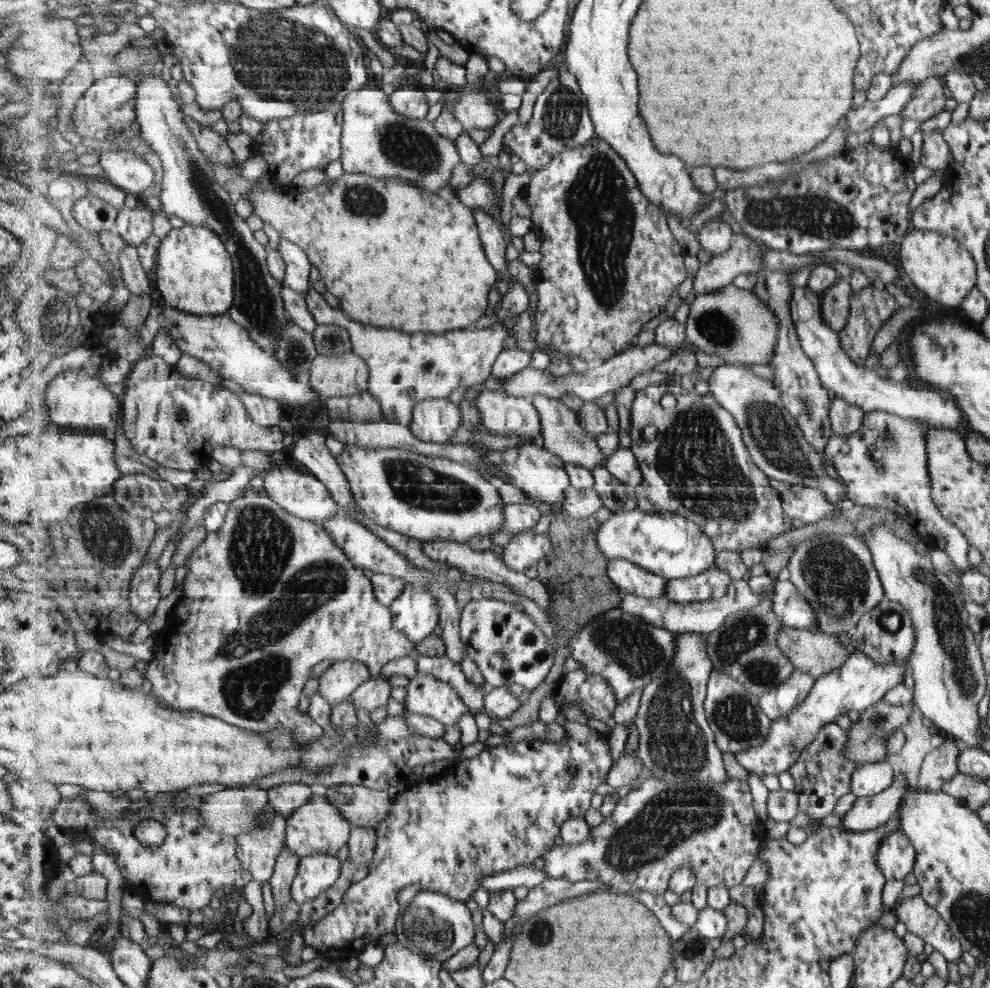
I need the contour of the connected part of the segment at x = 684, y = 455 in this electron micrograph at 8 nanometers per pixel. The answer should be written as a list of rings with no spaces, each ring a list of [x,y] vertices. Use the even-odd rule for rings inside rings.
[[[674,383],[672,385],[660,384],[658,386],[650,386],[645,389],[638,391],[638,396],[635,396],[635,403],[631,408],[631,418],[633,426],[631,427],[631,447],[630,449],[635,453],[637,460],[639,461],[639,466],[641,467],[644,479],[643,482],[632,491],[632,494],[637,498],[637,506],[643,509],[647,513],[658,513],[659,511],[669,511],[679,516],[689,518],[695,524],[702,527],[702,529],[711,537],[711,540],[715,544],[715,549],[718,552],[729,552],[740,553],[747,548],[759,549],[763,544],[771,542],[773,538],[781,536],[783,532],[792,528],[788,516],[783,508],[782,493],[779,490],[775,490],[769,482],[770,476],[754,461],[751,456],[750,450],[747,448],[746,442],[743,438],[743,433],[741,428],[739,428],[738,423],[731,413],[729,413],[724,407],[719,405],[719,401],[715,399],[712,393],[708,392],[704,395],[699,395],[696,391],[687,391],[683,389],[679,383]],[[667,393],[672,393],[677,401],[673,412],[663,408],[659,402],[661,398]]]

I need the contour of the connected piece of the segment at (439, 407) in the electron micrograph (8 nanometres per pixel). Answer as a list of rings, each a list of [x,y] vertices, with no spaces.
[[[431,398],[416,406],[410,427],[423,442],[446,443],[461,424],[459,405],[448,398]]]

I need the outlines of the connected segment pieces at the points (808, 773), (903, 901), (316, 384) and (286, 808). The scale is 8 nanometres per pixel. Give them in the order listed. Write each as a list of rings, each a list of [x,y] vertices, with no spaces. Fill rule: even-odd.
[[[827,723],[819,731],[815,742],[803,750],[799,756],[799,762],[791,766],[788,773],[794,780],[794,791],[800,797],[800,812],[809,814],[813,820],[821,820],[831,816],[839,798],[853,792],[851,789],[852,776],[859,768],[857,763],[847,759],[845,750],[847,750],[848,731],[843,730],[836,723]]]
[[[918,895],[913,898],[898,897],[892,910],[907,931],[930,944],[945,961],[956,963],[957,958],[960,959],[963,948],[959,941],[951,934],[942,918]]]
[[[353,352],[349,355],[325,356],[318,354],[315,360],[313,360],[309,370],[309,384],[326,398],[334,396],[346,397],[351,394],[357,395],[367,391],[367,388],[369,388],[369,376],[371,376],[369,372],[371,372],[371,370],[369,370],[367,361],[361,358],[361,356],[355,355]]]
[[[281,784],[273,786],[268,790],[270,805],[275,808],[279,816],[291,817],[291,814],[304,806],[313,796],[309,785],[303,784]]]

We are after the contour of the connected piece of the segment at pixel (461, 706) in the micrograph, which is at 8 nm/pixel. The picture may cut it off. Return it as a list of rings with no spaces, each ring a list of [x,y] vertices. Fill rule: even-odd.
[[[418,672],[409,680],[405,704],[406,711],[431,716],[445,725],[456,725],[461,716],[479,712],[470,710],[454,687],[426,672]]]

